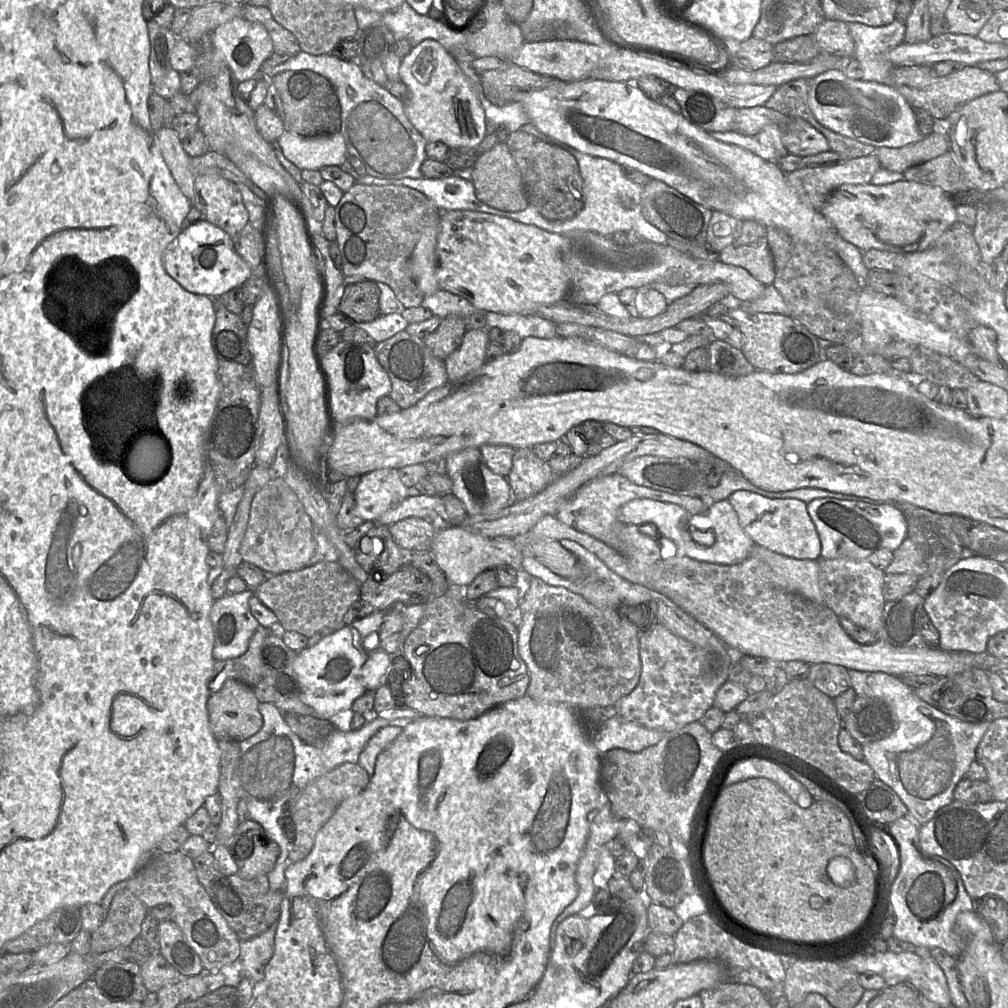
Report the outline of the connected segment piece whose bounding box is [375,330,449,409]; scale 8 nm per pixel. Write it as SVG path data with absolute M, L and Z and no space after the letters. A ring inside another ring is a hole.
M406 330L400 331L393 337L377 343L375 354L386 370L391 380L392 389L390 397L402 408L407 409L420 400L422 400L429 392L441 387L449 382L445 362L435 357L428 349L423 339L410 335Z

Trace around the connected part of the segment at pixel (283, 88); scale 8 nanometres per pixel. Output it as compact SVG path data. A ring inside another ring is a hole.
M310 70L284 71L271 80L284 108L284 128L305 137L339 133L342 109L336 87L325 77Z

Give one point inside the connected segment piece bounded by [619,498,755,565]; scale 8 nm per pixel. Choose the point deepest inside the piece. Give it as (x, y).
(716, 536)

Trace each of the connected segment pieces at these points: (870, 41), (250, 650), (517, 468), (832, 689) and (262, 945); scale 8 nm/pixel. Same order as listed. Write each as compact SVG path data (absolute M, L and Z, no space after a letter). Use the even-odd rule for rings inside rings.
M895 19L888 25L873 27L858 22L848 23L855 42L854 58L862 67L861 80L888 83L893 65L886 53L903 43L906 24Z
M259 625L245 653L236 658L215 661L213 674L208 684L210 694L219 691L228 679L240 681L254 688L262 677L261 649L263 641L269 635L272 635L269 629Z
M532 448L515 449L513 465L506 476L514 495L514 502L541 492L555 477L550 464L540 459Z
M831 663L809 664L808 681L831 698L836 698L851 687L848 669Z
M277 921L262 934L249 940L240 940L238 960L242 965L244 978L253 983L264 980L265 968L274 952Z

